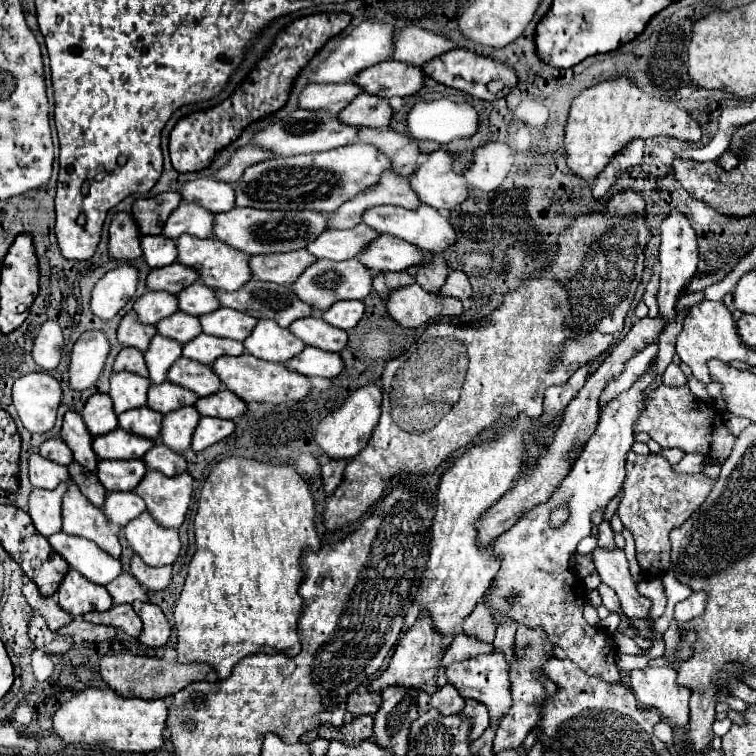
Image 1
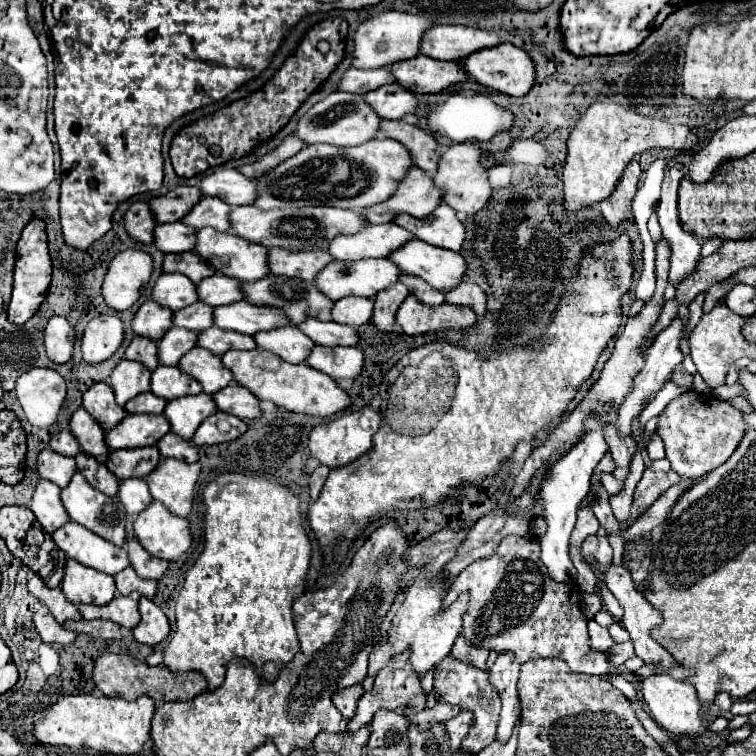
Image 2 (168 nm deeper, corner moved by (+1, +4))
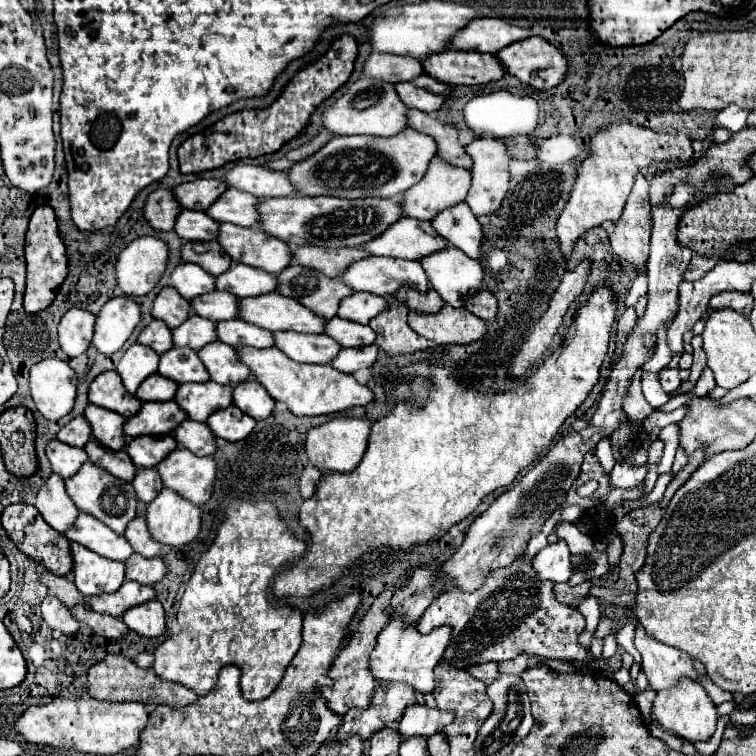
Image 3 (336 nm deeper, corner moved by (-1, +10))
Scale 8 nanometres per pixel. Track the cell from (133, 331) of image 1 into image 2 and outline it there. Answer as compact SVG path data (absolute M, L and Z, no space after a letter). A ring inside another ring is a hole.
M147 300L133 318L133 330L139 336L149 336L153 340L163 338L163 334L173 326L171 310L159 306L155 300Z

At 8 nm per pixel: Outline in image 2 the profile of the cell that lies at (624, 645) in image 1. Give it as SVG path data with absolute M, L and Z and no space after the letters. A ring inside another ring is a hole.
M589 620L589 648L595 652L607 652L613 646L613 642L607 644L607 638L609 638L607 628L601 628L597 622Z

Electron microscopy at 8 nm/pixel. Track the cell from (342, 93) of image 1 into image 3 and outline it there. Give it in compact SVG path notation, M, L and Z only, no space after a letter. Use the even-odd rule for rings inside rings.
M373 52L365 66L361 76L365 78L377 78L377 80L387 80L391 84L395 82L407 82L417 76L421 76L421 62L411 56L389 56L389 54L379 54Z

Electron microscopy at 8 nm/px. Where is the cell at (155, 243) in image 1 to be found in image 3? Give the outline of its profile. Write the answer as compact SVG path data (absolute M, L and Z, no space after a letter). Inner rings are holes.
M183 210L175 220L175 232L187 242L209 242L217 238L219 222L211 220L205 212Z

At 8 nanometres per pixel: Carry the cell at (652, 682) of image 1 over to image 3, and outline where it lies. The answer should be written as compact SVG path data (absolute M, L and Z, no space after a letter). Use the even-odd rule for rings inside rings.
M683 678L673 688L665 688L657 692L655 702L653 702L653 718L659 722L663 730L675 736L681 736L689 742L709 740L717 724L717 704L711 700L711 696L703 690L699 682Z

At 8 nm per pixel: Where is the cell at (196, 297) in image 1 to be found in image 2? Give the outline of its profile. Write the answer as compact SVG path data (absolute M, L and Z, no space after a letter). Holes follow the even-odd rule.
M215 274L199 282L197 292L199 292L199 300L215 308L221 304L233 304L237 300L243 300L243 290L239 290L239 286L241 282L237 278Z

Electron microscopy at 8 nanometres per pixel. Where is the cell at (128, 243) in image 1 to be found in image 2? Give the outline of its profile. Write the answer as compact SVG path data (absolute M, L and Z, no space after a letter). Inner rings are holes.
M147 202L131 204L131 208L125 214L125 228L131 238L135 238L143 244L151 244L155 238L153 236L155 226L157 226L157 220Z

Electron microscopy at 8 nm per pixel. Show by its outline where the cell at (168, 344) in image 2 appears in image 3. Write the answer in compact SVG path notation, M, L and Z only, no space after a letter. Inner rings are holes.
M191 314L177 330L173 330L173 346L175 348L191 348L199 350L209 342L215 342L215 324L211 320L205 320L197 314Z

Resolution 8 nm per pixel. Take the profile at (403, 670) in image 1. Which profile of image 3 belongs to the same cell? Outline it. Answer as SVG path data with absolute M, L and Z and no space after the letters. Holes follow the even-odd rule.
M379 682L379 690L375 690L369 708L353 708L343 716L337 740L345 740L353 734L359 734L363 740L367 740L379 728L399 720L405 708L411 704L417 704L415 688L401 682Z

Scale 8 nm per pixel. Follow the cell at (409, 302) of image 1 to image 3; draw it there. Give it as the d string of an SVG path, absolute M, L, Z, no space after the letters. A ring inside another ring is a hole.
M445 304L441 312L423 314L409 310L409 326L435 344L469 344L485 334L485 320L465 308Z

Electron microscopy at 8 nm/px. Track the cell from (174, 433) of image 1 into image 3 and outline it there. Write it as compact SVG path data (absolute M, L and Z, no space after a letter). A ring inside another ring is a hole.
M211 380L203 384L181 384L173 400L189 420L205 422L207 416L215 410L231 406L231 390L231 386L223 386Z

